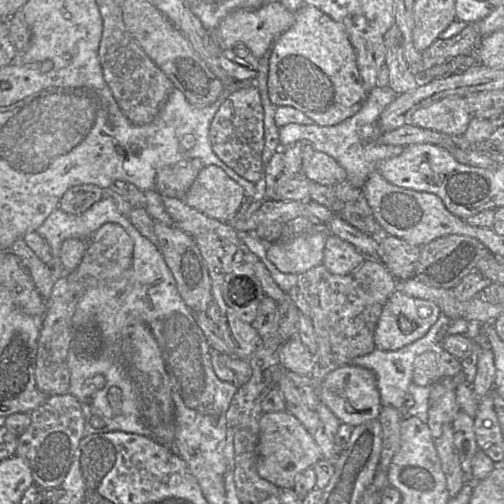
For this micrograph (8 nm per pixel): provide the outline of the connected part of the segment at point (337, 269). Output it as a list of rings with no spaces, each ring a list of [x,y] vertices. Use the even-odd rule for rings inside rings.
[[[335,235],[327,237],[322,265],[333,274],[346,275],[357,270],[366,256],[353,244]]]

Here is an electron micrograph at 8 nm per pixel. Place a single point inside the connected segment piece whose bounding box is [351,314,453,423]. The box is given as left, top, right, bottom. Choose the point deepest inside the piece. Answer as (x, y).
(394, 369)

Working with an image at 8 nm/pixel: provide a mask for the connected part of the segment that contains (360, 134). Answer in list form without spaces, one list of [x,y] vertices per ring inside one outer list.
[[[375,86],[368,92],[362,108],[352,117],[332,126],[286,124],[279,128],[279,143],[281,147],[288,147],[297,141],[308,141],[315,151],[331,156],[346,170],[346,180],[353,186],[362,188],[368,176],[377,171],[377,166],[381,162],[400,155],[405,148],[405,146],[384,145],[377,142],[383,133],[379,127],[380,115],[397,96],[398,94],[390,86]]]

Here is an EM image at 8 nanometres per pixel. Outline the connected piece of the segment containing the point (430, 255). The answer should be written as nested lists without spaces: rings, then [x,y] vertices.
[[[450,234],[424,245],[413,278],[437,288],[455,288],[467,275],[476,271],[478,262],[490,251],[478,239]]]

